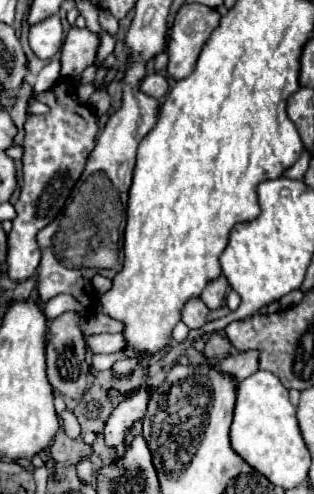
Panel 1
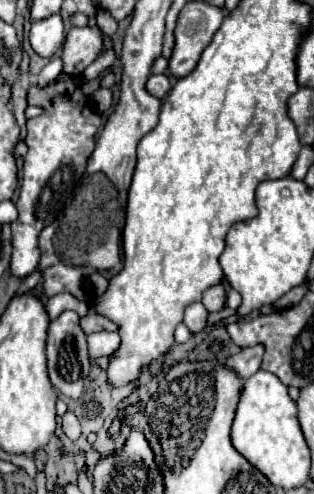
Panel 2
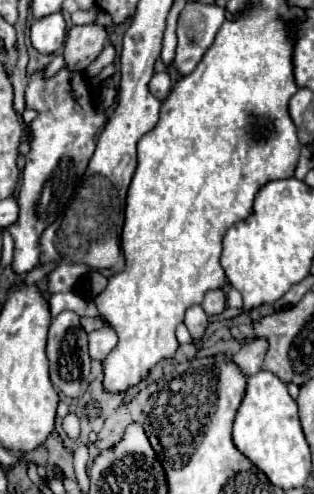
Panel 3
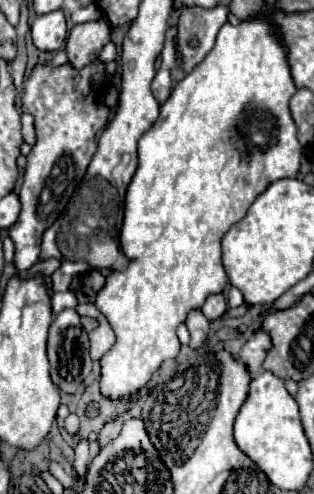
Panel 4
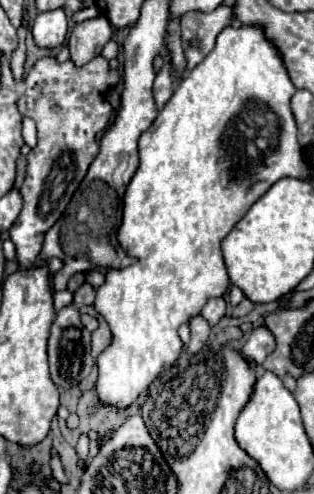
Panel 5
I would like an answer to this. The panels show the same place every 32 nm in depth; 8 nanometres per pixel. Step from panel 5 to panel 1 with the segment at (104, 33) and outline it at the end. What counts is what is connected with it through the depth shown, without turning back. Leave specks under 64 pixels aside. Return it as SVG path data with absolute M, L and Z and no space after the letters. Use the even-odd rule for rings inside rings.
M72 26L60 52L60 76L66 80L76 80L84 72L84 68L94 62L96 48L96 34L92 34L88 28Z

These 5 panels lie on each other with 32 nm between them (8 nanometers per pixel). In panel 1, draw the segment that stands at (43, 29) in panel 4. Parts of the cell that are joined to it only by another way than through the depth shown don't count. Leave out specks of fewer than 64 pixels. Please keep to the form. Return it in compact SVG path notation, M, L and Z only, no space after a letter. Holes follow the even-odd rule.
M50 16L30 28L30 48L42 60L50 60L62 48L62 24L58 16Z

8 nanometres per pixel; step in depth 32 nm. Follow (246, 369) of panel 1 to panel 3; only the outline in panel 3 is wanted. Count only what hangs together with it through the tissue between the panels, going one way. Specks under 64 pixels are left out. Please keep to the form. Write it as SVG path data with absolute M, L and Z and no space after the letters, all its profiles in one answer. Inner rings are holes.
M254 340L252 344L244 344L240 348L240 352L234 354L230 360L242 370L244 376L252 376L252 374L260 372L266 348L268 348L268 344L264 344L264 340Z

